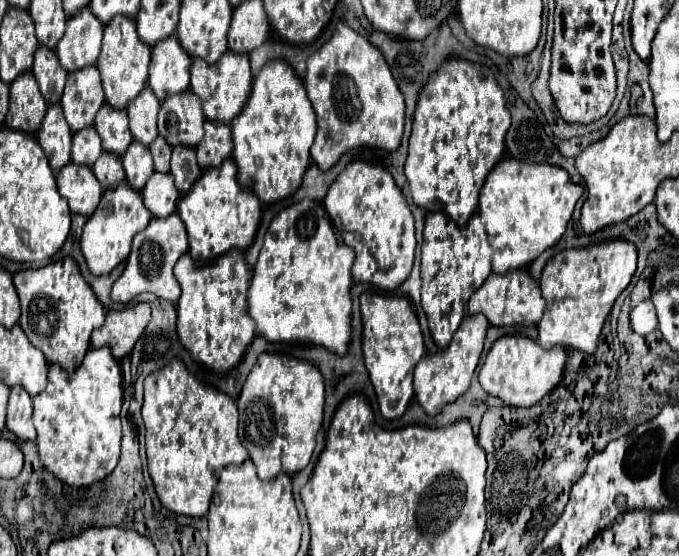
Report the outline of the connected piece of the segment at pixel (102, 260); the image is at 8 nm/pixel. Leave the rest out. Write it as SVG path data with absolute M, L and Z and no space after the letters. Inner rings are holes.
M122 181L122 185L118 185L116 189L104 191L102 201L96 213L86 221L84 233L80 239L82 253L86 257L90 273L108 275L116 265L120 265L130 255L130 245L132 245L134 235L146 229L150 219L152 219L152 213L146 209L140 193L130 189L126 181Z

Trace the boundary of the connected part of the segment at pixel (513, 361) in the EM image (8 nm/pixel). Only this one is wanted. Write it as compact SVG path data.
M504 335L492 345L484 359L484 365L480 369L480 385L488 395L500 397L506 405L532 407L560 383L564 363L566 351L560 345L546 351L528 337Z

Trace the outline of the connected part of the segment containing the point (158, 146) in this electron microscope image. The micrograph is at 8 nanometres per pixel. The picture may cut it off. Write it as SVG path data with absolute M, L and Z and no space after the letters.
M158 135L154 139L154 143L150 145L150 151L152 151L152 157L154 157L156 171L170 173L170 153L172 153L172 147Z

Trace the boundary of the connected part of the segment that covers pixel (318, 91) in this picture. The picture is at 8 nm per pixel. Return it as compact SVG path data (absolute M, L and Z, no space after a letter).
M340 21L334 35L310 55L304 85L318 117L316 141L310 155L322 171L334 167L346 151L356 147L376 147L384 151L400 147L404 133L404 97L382 51L352 31L344 21Z

